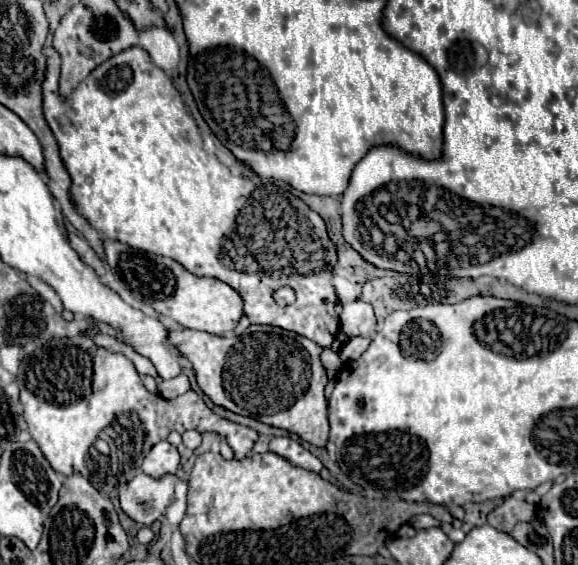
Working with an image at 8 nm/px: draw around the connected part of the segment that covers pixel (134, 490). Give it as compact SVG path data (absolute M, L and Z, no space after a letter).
M139 472L125 488L119 492L119 502L123 512L141 526L151 526L155 520L161 520L165 508L173 496L179 478L175 474L167 474L161 478L147 476Z

